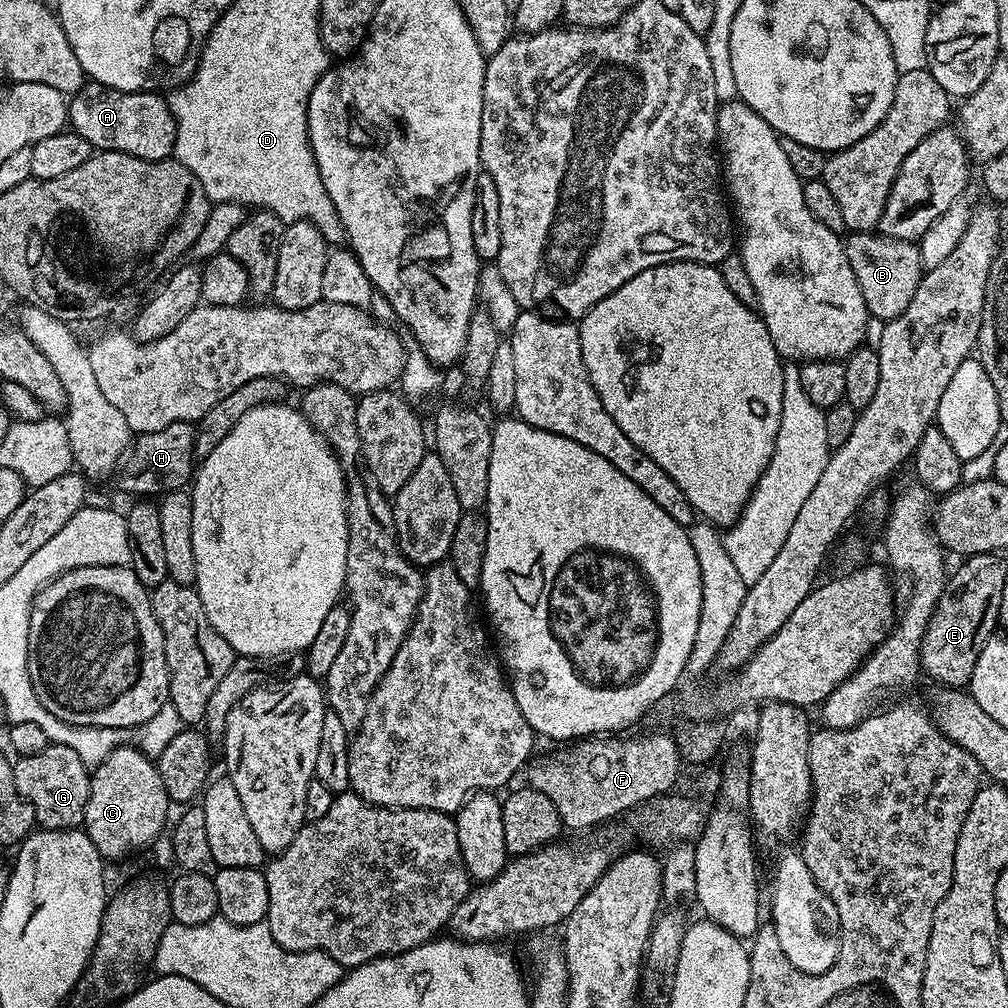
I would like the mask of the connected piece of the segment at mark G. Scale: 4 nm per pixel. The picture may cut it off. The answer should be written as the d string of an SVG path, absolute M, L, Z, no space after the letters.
M49 742L46 750L19 757L12 769L14 786L18 786L18 794L22 794L22 798L34 806L36 823L41 829L80 828L83 825L90 794L90 770L82 758L70 750L70 746Z

